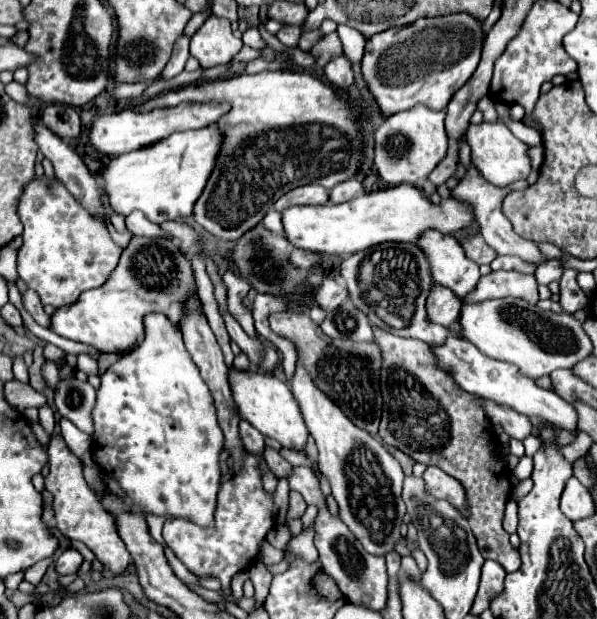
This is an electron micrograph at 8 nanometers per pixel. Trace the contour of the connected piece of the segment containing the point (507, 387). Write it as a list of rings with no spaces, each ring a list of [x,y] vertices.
[[[453,334],[447,336],[443,346],[429,346],[429,348],[435,354],[437,366],[441,370],[451,370],[451,376],[455,378],[455,382],[465,392],[471,392],[471,394],[477,394],[477,396],[483,396],[483,398],[491,398],[497,404],[507,404],[509,408],[513,408],[513,410],[517,410],[525,416],[541,418],[555,428],[577,432],[577,412],[575,412],[575,408],[569,402],[565,402],[561,396],[557,396],[555,392],[549,392],[549,390],[537,386],[537,382],[533,378],[521,374],[515,364],[507,364],[507,362],[487,358],[481,350],[477,350],[475,344],[471,344],[463,338],[457,338]]]

